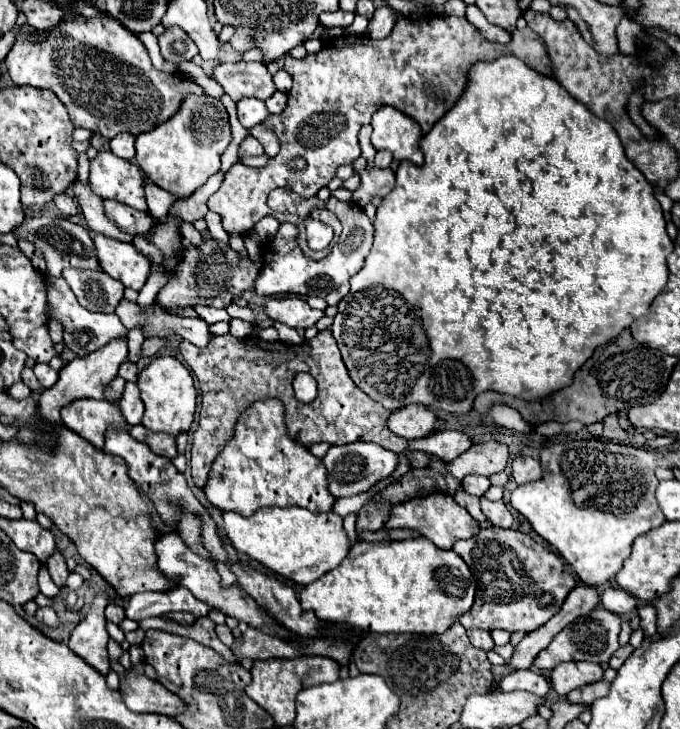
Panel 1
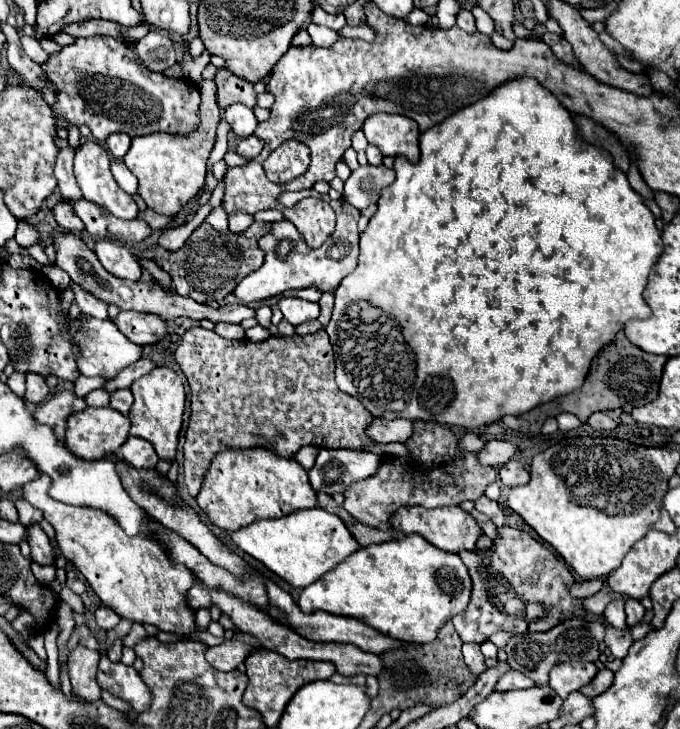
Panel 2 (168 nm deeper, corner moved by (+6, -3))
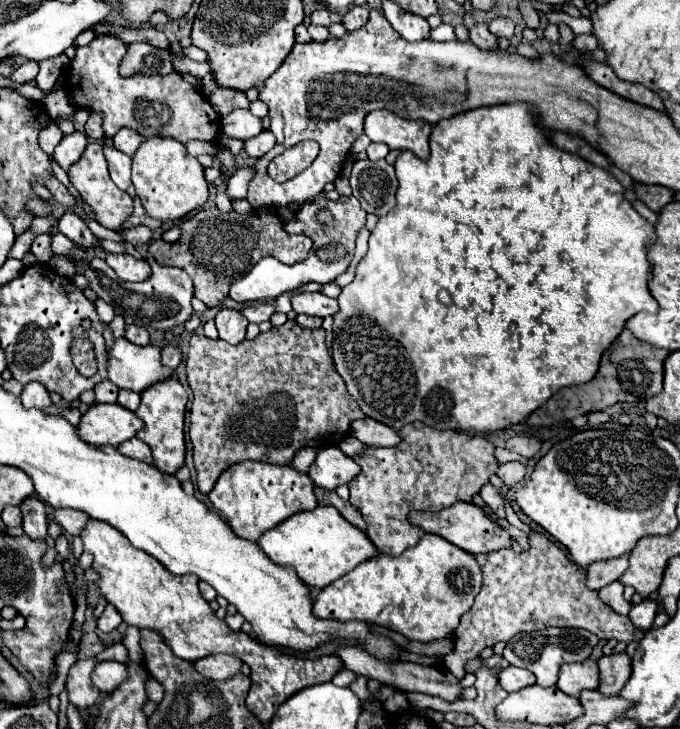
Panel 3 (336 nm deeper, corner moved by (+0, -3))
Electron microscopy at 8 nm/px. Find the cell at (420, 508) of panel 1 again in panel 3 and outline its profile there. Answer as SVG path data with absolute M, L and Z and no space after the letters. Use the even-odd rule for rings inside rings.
M457 502L441 512L417 512L413 510L409 514L411 524L423 528L429 534L437 534L445 540L449 540L451 544L459 546L461 550L469 552L469 554L487 554L493 550L501 550L501 548L511 548L511 536L497 524L493 522L483 508L475 506L475 504L465 504L465 502Z

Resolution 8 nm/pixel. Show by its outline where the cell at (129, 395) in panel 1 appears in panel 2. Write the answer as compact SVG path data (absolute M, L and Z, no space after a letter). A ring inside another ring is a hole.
M123 388L123 390L115 390L111 394L111 408L117 410L117 412L123 412L123 416L129 414L131 410L131 404L133 404L133 396L131 396L131 390L129 388Z

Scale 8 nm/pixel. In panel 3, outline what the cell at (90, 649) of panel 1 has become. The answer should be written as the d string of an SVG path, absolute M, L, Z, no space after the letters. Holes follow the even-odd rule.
M87 658L87 660L77 660L67 676L65 688L67 688L67 696L69 702L75 704L79 710L83 708L91 708L97 704L101 692L97 688L93 688L91 684L91 672L95 668L95 658Z

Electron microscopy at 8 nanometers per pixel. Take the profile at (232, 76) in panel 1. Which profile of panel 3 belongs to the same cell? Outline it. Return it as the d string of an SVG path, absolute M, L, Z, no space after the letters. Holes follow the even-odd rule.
M217 88L211 96L209 96L209 102L213 104L213 108L221 114L221 116L227 116L231 110L237 110L237 108L249 108L249 100L243 92L237 92L237 90L231 90L231 88Z

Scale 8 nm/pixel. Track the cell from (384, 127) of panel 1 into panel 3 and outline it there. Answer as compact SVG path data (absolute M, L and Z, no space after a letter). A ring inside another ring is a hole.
M373 110L365 118L365 134L371 142L383 142L393 150L411 150L423 160L429 158L429 122L405 120L389 110Z

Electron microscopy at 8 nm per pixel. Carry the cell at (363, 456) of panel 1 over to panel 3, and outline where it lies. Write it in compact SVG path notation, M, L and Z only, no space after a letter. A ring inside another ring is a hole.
M329 446L317 450L317 458L309 468L309 476L317 486L335 490L337 486L353 480L359 470L361 468L357 468L353 458L345 456L337 446Z

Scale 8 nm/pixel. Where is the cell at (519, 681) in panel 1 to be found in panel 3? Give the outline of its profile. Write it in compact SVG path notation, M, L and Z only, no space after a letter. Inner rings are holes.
M507 666L505 670L499 672L499 684L507 690L507 692L517 692L525 686L535 684L535 674L525 670L525 668L517 668L517 666Z

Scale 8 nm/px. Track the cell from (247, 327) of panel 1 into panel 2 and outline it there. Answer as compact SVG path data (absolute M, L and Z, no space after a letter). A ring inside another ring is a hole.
M217 324L215 326L215 332L221 336L221 338L227 338L227 340L241 340L245 338L245 330L241 324Z

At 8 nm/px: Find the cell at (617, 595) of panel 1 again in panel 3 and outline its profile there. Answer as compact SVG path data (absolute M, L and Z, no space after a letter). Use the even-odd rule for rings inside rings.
M645 598L643 602L639 602L639 604L635 604L635 606L631 608L629 618L631 618L631 622L633 622L637 628L649 630L649 628L653 626L655 614L657 614L657 602Z

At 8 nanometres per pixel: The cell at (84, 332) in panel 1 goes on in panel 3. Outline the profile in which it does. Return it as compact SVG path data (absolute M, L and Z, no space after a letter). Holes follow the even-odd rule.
M119 338L109 354L107 364L109 380L117 388L143 392L151 384L169 380L173 376L171 368L161 364L161 348L159 346L135 346L129 340Z

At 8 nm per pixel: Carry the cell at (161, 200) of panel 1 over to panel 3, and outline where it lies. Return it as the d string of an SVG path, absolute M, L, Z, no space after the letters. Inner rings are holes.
M103 144L103 154L109 162L109 172L111 172L111 180L115 182L115 186L119 190L127 190L127 186L131 184L131 158L123 152L119 152L113 146L105 146Z

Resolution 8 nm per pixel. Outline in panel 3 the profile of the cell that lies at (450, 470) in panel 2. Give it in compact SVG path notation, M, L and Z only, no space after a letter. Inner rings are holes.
M421 422L407 424L405 428L399 430L399 436L401 436L401 442L389 450L367 446L361 454L355 454L353 460L361 466L361 472L349 482L349 490L351 490L349 502L355 508L359 508L359 512L363 514L369 540L377 546L379 552L389 556L397 556L403 550L415 546L425 534L421 528L415 528L409 522L407 518L409 510L439 512L455 502L473 502L473 496L479 494L481 486L487 484L497 470L497 460L493 454L495 446L481 436L471 436L467 432L455 432L455 430L441 432Z

